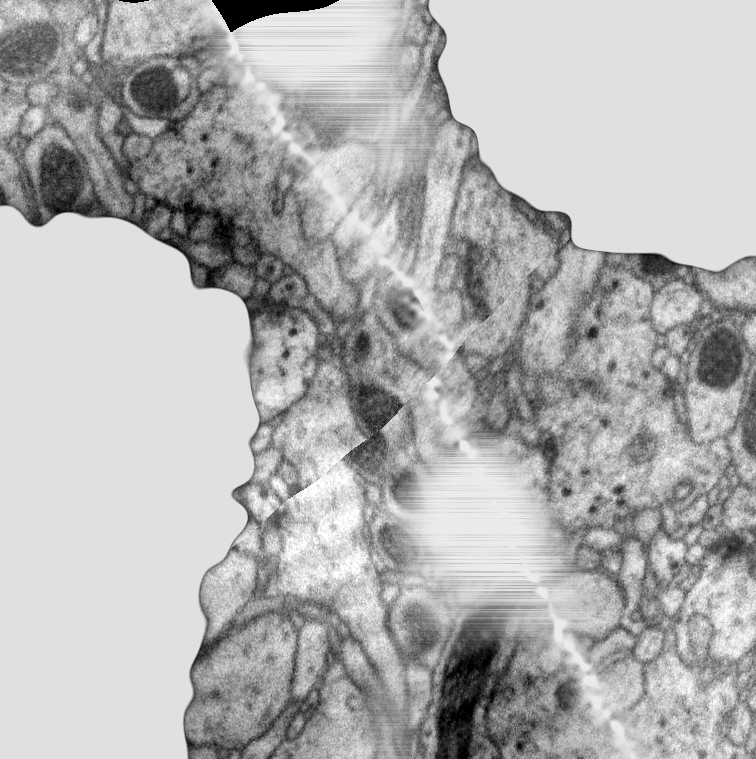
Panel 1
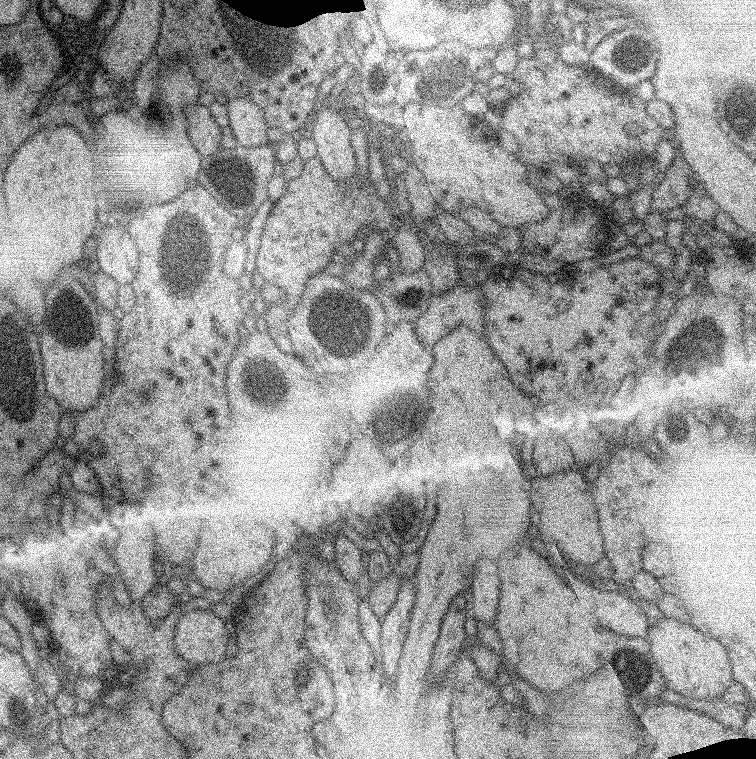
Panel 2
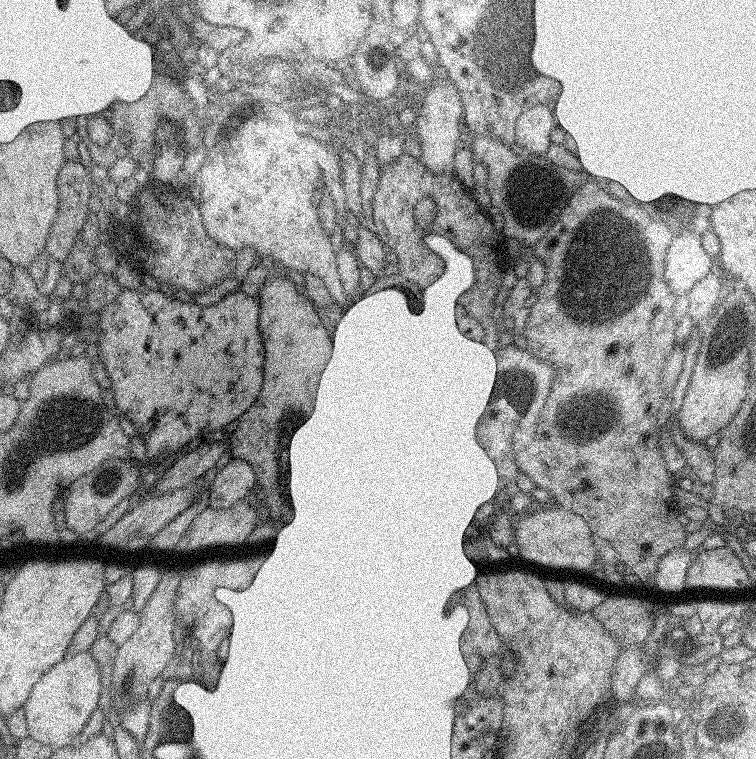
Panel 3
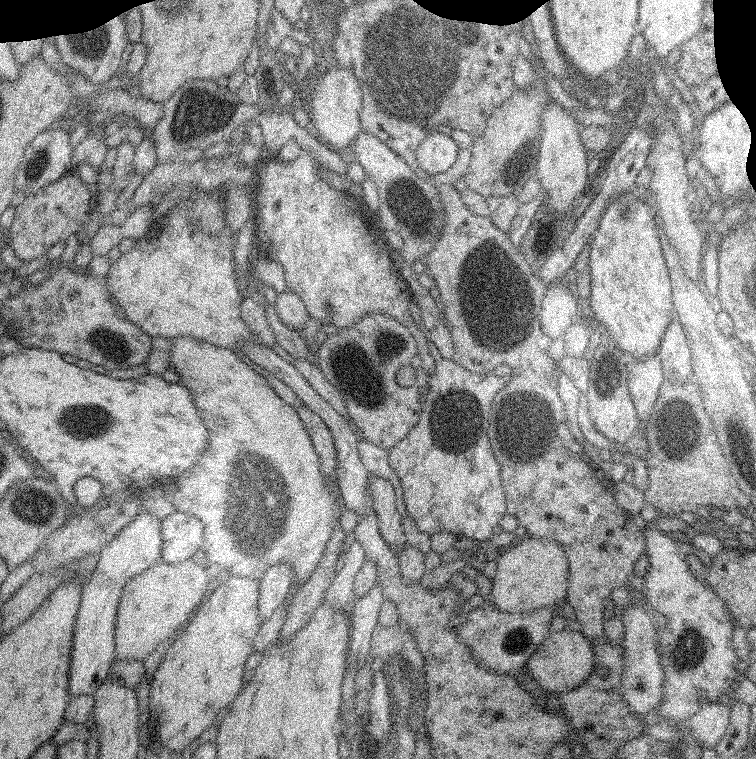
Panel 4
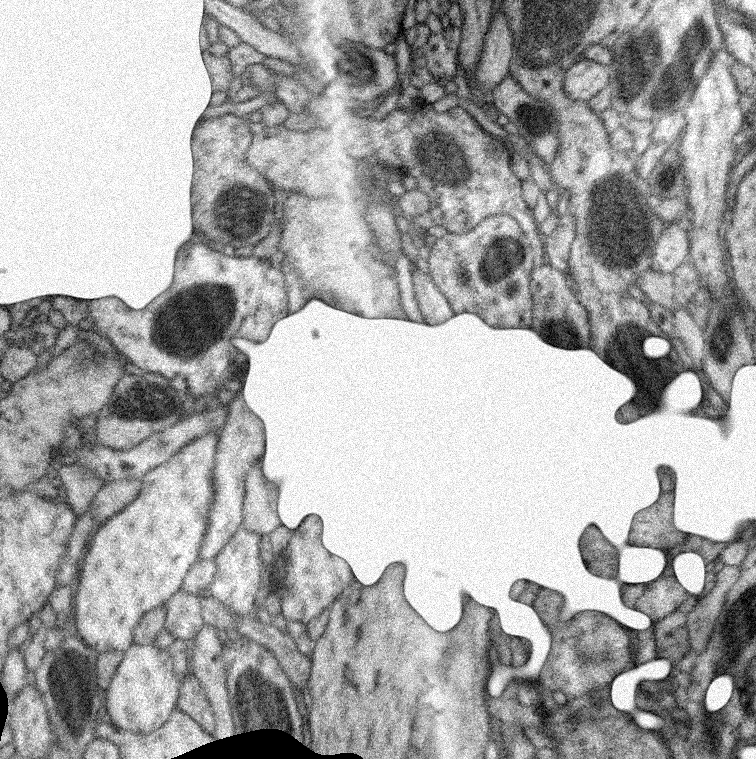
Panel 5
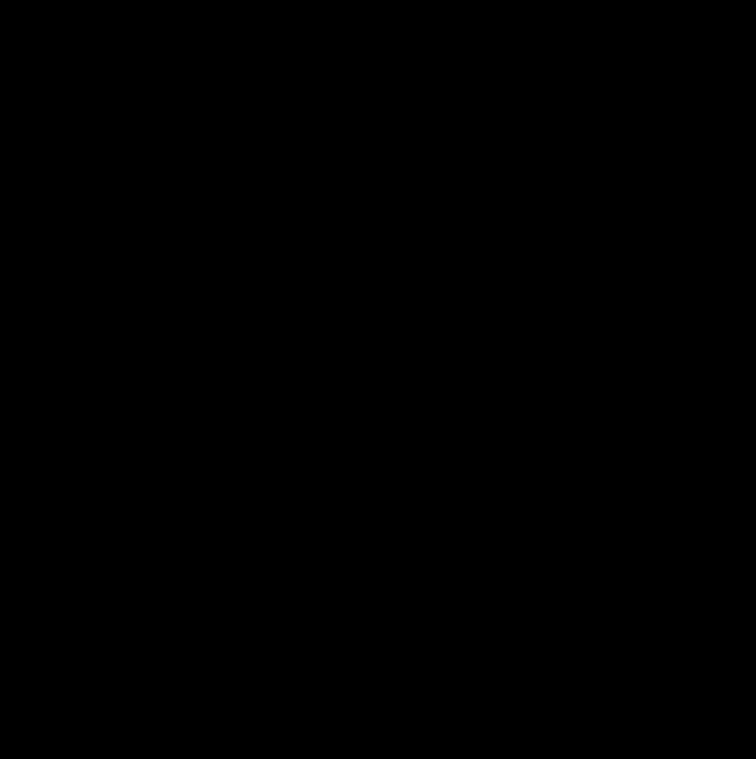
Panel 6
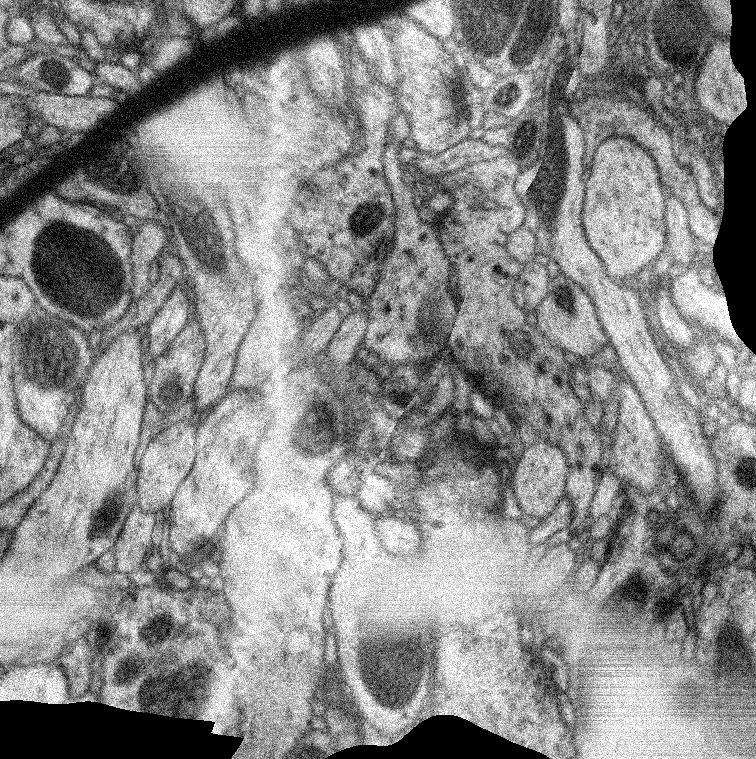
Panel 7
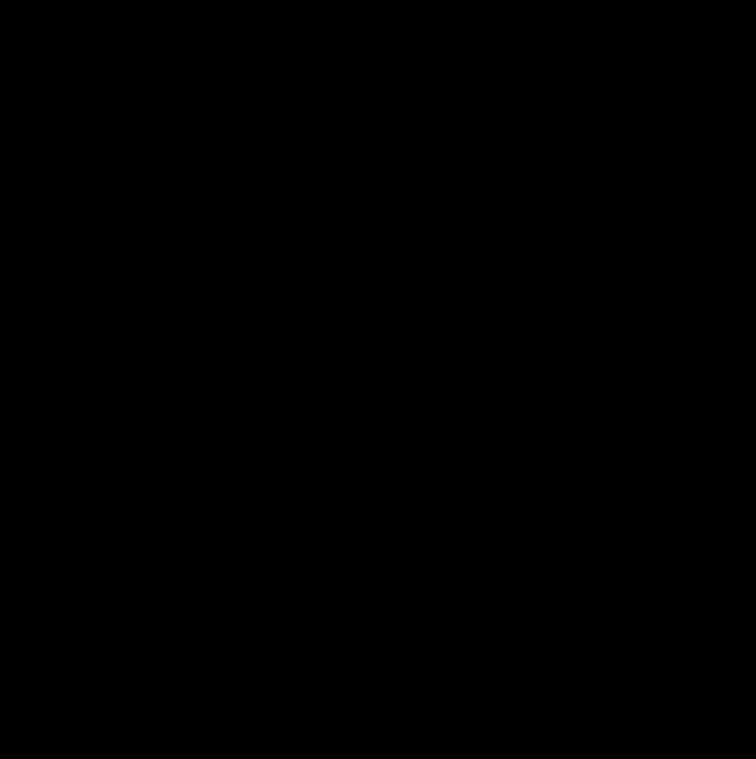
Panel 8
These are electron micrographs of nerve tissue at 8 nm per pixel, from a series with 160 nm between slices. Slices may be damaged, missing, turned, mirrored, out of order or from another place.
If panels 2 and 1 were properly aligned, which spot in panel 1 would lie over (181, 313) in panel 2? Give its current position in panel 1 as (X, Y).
(593, 375)

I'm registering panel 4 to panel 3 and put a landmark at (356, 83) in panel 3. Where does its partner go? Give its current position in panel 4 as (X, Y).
(253, 94)

